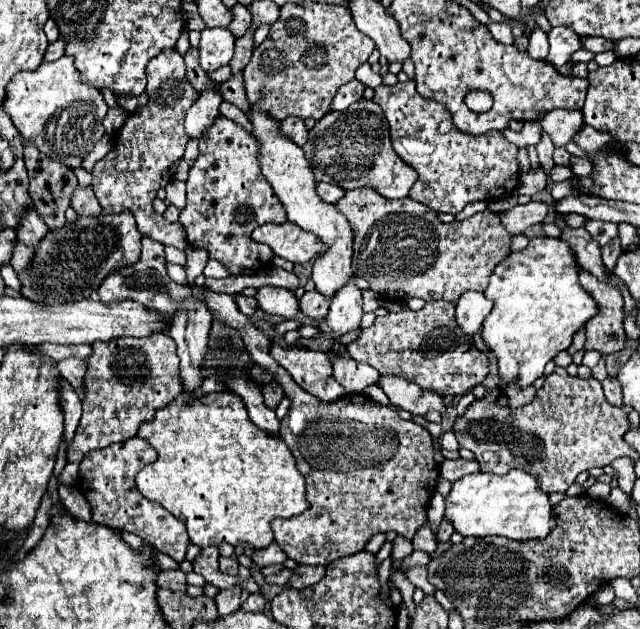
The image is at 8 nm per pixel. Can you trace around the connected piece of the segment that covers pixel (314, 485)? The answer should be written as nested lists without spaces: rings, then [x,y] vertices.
[[[205,291],[209,311],[239,331],[251,359],[271,371],[291,399],[291,409],[281,423],[281,439],[297,459],[307,481],[311,509],[301,517],[273,521],[275,541],[297,563],[323,565],[359,553],[375,533],[397,531],[413,541],[419,527],[427,523],[427,505],[437,489],[439,465],[433,459],[429,431],[397,415],[397,409],[383,407],[361,393],[323,403],[309,395],[269,355],[269,339],[257,329],[235,303],[235,297]]]

